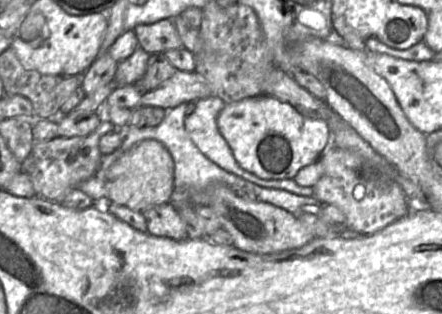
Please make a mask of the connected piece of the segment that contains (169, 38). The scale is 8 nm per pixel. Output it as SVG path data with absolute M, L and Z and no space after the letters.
M172 19L140 24L133 31L138 39L138 46L150 55L184 47Z

